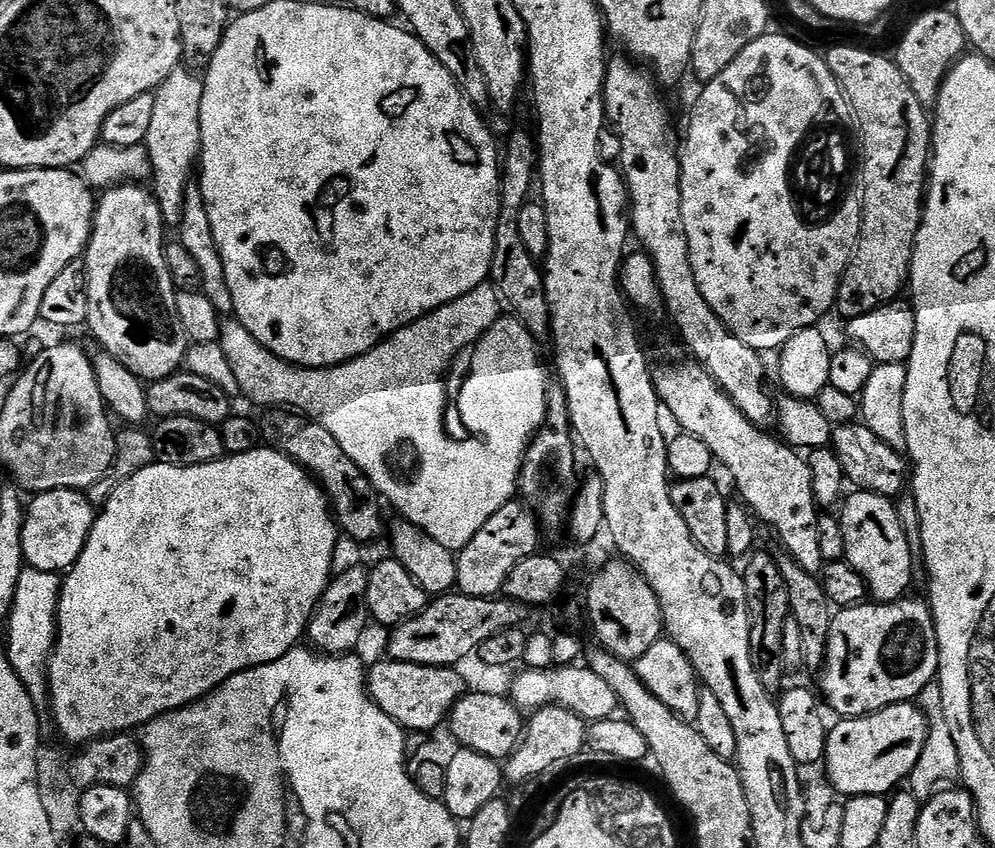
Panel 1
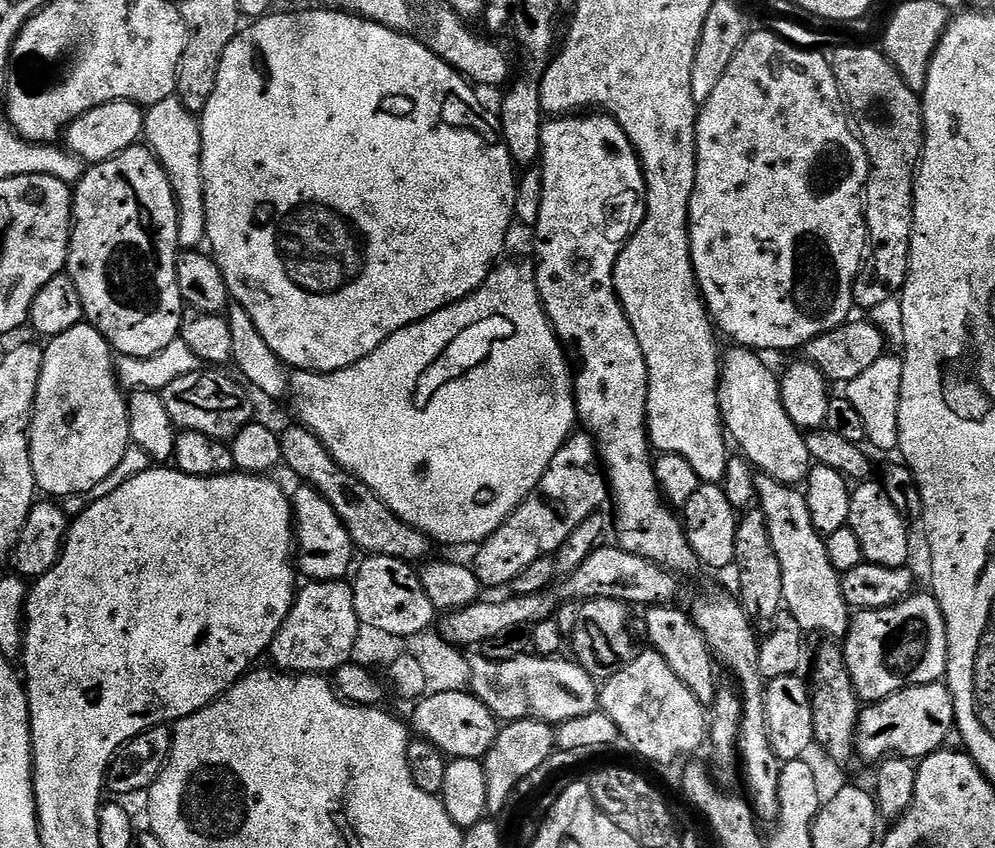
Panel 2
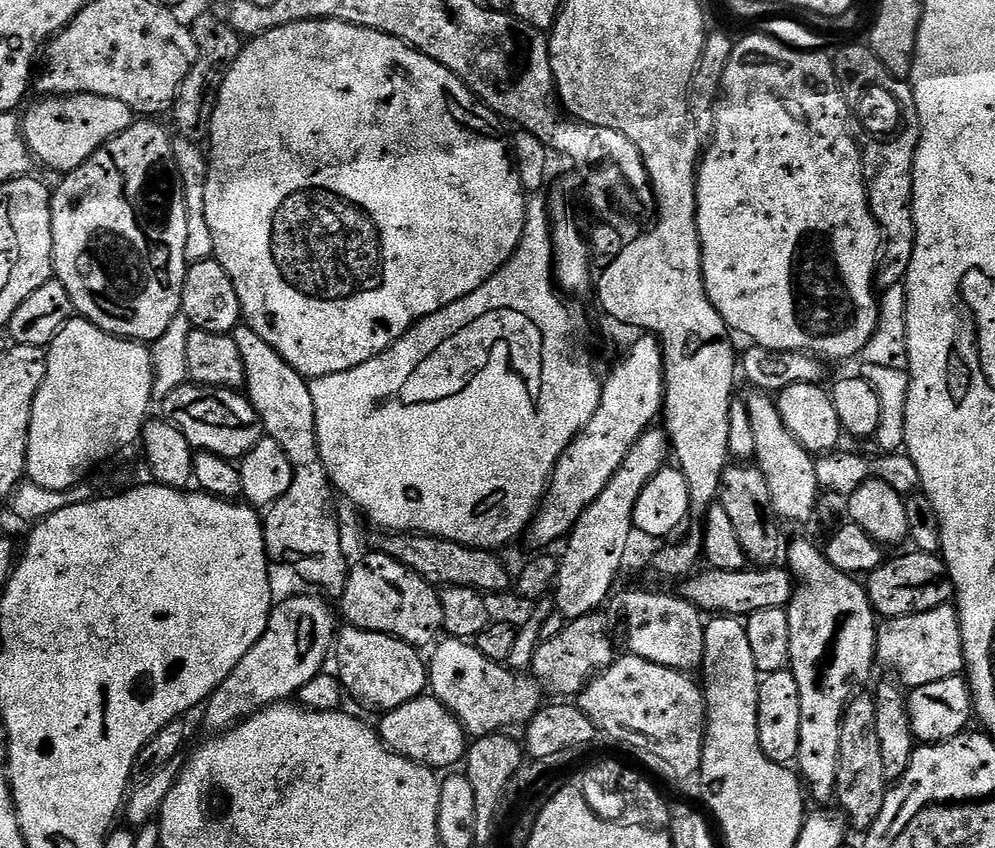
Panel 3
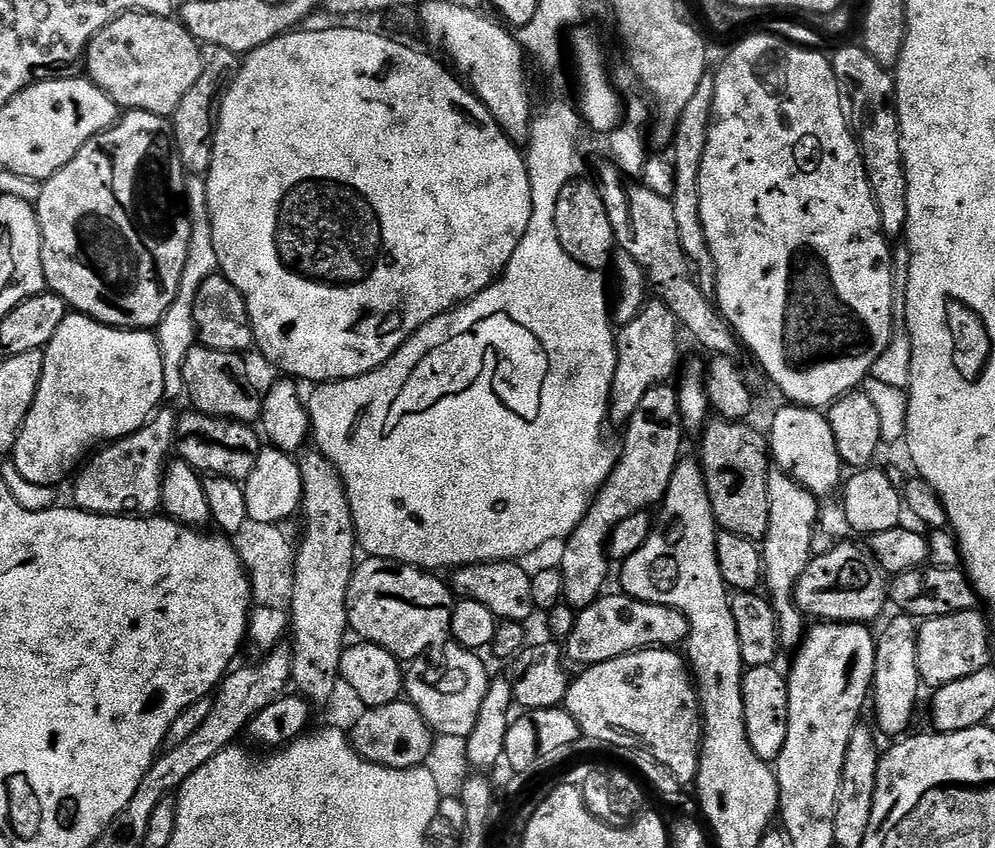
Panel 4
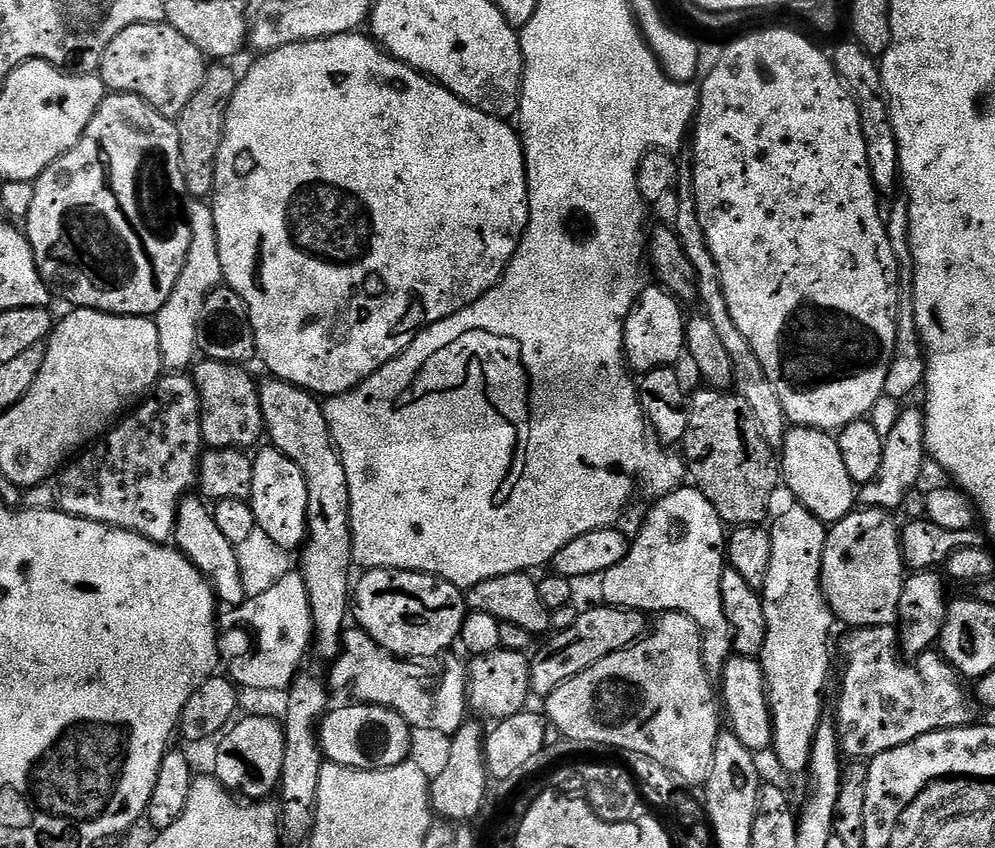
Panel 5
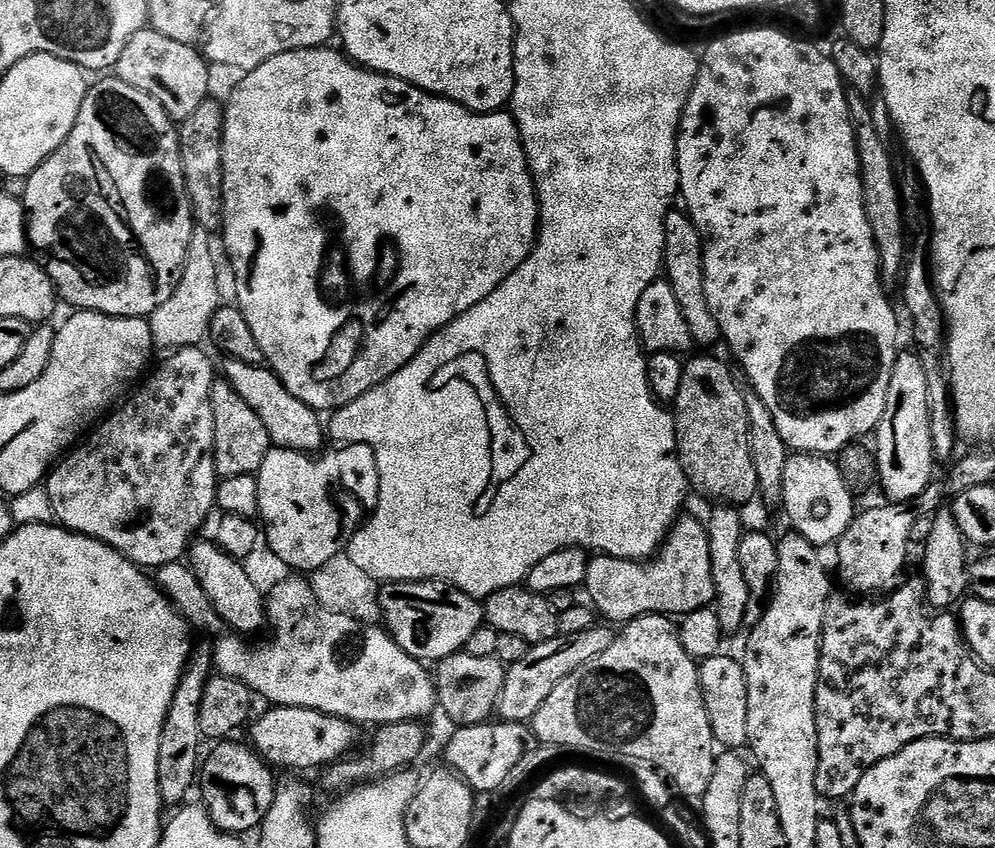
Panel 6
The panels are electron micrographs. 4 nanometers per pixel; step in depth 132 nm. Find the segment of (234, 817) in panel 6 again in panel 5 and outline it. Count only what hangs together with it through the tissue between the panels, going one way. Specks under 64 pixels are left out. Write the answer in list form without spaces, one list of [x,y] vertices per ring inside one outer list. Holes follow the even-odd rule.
[[[268,716],[237,719],[219,737],[216,746],[214,775],[229,792],[248,802],[264,802],[279,789],[282,762],[286,759],[286,736],[279,719],[271,720]]]

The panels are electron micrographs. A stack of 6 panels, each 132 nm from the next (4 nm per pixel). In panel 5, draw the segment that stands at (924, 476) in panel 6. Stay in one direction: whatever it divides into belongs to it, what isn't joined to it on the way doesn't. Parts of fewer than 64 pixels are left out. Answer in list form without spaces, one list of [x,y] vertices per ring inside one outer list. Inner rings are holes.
[[[905,407],[900,417],[894,422],[894,430],[883,437],[881,468],[877,476],[868,484],[863,485],[858,492],[858,500],[865,509],[899,509],[900,503],[907,492],[915,489],[920,483],[920,471],[926,461],[924,447],[924,414],[919,407]]]

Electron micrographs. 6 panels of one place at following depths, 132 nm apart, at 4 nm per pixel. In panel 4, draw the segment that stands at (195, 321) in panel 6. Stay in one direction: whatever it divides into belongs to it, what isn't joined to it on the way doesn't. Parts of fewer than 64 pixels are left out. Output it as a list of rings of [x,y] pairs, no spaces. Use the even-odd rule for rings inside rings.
[[[192,174],[187,177],[186,207],[192,221],[192,229],[190,230],[190,246],[186,250],[186,266],[182,266],[182,282],[178,286],[178,294],[170,310],[166,310],[162,322],[154,332],[160,344],[162,370],[164,371],[164,394],[168,398],[185,395],[182,366],[186,366],[186,354],[190,354],[190,350],[198,343],[198,333],[194,322],[194,298],[198,294],[198,286],[202,286],[206,278],[217,275],[220,267],[218,250],[214,250],[214,234],[208,213],[208,195],[203,175]]]

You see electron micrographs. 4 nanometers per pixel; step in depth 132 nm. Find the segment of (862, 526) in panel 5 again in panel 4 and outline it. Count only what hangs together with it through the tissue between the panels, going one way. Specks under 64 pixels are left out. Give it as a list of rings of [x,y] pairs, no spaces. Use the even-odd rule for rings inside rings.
[[[836,543],[829,553],[813,556],[796,583],[796,604],[816,622],[870,624],[888,606],[888,580],[863,543]]]

